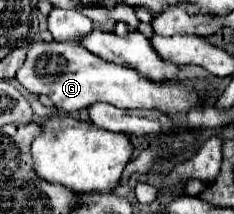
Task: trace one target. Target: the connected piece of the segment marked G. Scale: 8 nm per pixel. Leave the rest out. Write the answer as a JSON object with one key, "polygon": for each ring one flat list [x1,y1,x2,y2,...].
{"polygon":[[37,41,31,45,23,67,17,71,17,81,33,95,47,95,61,111,79,111,93,103,111,103,121,109,161,109,167,113,183,113,199,105,199,95,183,85,159,85,141,77,129,67,107,63,77,43]]}

